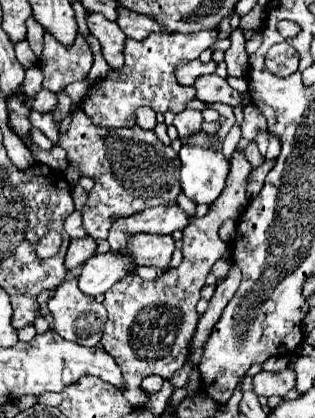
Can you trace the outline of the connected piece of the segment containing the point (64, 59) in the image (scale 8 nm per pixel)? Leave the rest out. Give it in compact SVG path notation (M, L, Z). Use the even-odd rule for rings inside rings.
M45 35L43 61L39 65L45 75L43 89L61 92L67 85L87 77L91 65L93 53L81 35L77 35L71 49L61 47L61 43L55 43L55 39L49 39L49 35Z

